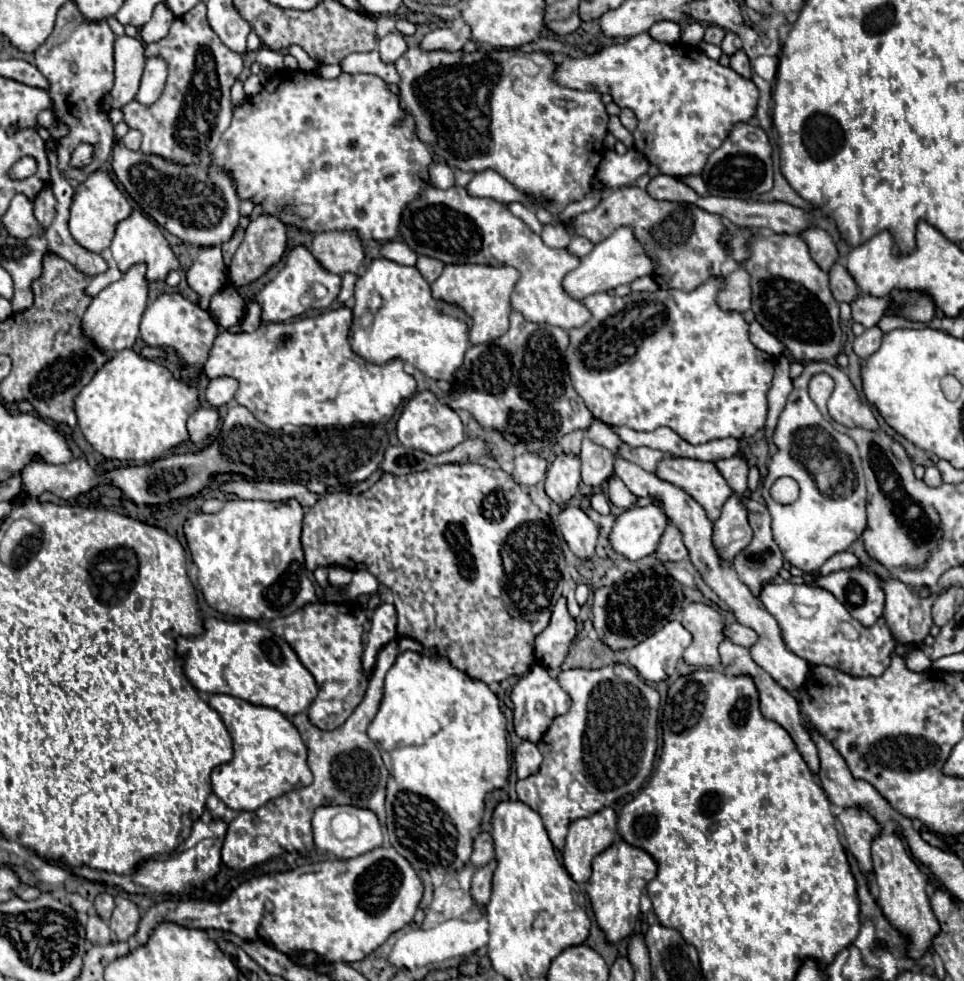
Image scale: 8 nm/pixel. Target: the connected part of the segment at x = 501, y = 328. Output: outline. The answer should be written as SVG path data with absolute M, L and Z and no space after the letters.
M447 264L441 276L431 284L433 296L461 306L471 318L471 344L483 344L499 338L509 328L511 292L519 280L519 270L511 266L485 266L485 264Z

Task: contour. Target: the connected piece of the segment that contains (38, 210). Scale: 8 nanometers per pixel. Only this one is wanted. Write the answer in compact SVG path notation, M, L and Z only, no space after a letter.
M45 186L39 194L37 194L37 198L35 198L35 216L37 216L37 220L39 222L43 222L43 216L47 214L47 212L53 212L55 210L55 196L53 196L53 192L51 192L51 188L49 186Z

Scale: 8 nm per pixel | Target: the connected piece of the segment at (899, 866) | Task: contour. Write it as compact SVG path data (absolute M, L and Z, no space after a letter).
M881 832L873 844L871 844L871 856L873 856L873 870L877 876L877 886L879 886L879 906L887 920L901 930L903 934L909 936L911 948L909 956L919 958L921 954L931 950L931 940L939 932L939 922L935 920L935 914L929 904L927 896L927 876L919 870L917 862L911 858L903 838L895 832Z

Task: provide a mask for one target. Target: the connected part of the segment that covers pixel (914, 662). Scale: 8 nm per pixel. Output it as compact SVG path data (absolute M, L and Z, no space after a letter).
M913 650L911 654L907 654L907 656L905 656L905 664L907 664L907 668L913 670L913 672L925 672L925 670L931 668L931 660L929 660L927 654L921 652L921 650Z

